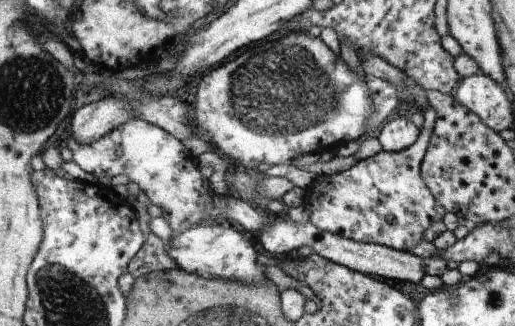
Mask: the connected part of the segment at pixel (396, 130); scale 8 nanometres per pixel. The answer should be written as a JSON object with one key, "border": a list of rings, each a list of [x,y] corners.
{"border":[[[397,114],[388,120],[376,134],[385,151],[405,150],[417,142],[420,137],[420,129],[409,122],[397,117]]]}

